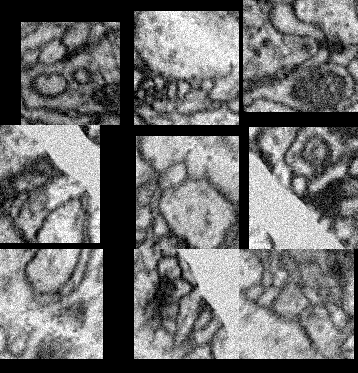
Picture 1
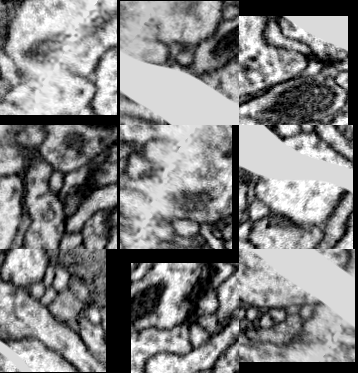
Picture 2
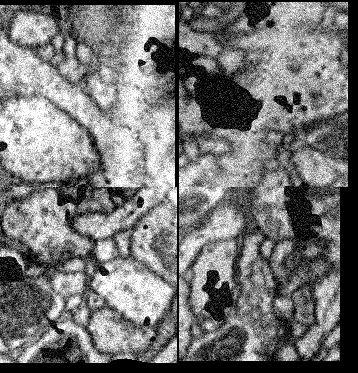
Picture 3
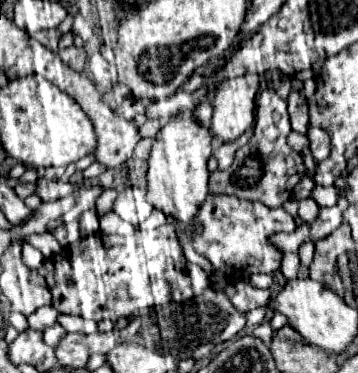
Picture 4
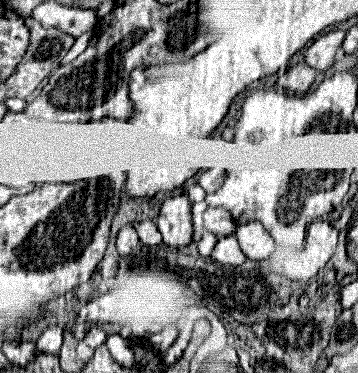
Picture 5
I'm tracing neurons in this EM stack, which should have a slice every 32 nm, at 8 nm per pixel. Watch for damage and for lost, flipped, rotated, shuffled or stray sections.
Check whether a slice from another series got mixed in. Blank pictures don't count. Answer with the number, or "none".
5

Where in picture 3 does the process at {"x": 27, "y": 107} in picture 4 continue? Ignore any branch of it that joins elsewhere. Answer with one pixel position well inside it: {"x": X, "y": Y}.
{"x": 37, "y": 142}

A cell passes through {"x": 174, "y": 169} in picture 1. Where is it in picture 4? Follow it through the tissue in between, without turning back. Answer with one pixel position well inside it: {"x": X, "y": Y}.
{"x": 290, "y": 266}

